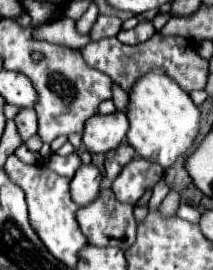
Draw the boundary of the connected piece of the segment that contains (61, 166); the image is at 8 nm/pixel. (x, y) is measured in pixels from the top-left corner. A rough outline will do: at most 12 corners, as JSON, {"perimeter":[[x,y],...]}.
{"perimeter":[[51,154],[47,168],[73,178],[81,160],[77,154]]}

